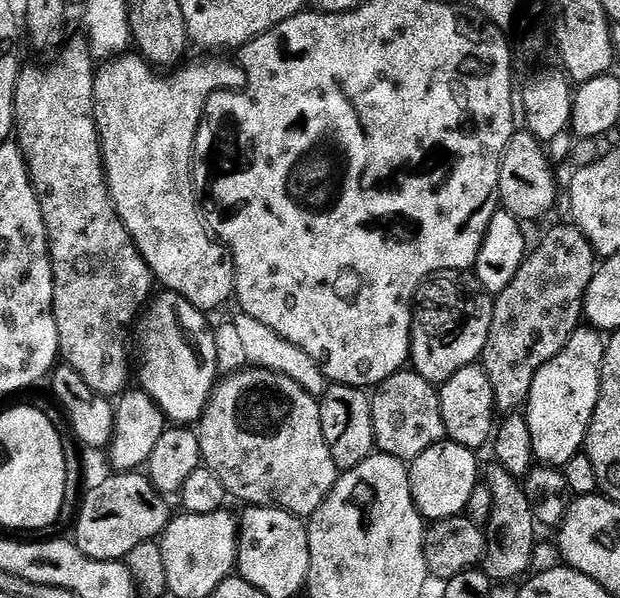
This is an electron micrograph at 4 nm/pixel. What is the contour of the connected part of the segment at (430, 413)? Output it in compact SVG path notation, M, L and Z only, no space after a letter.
M398 370L380 383L370 397L374 447L382 454L411 462L445 437L436 387L414 370Z

